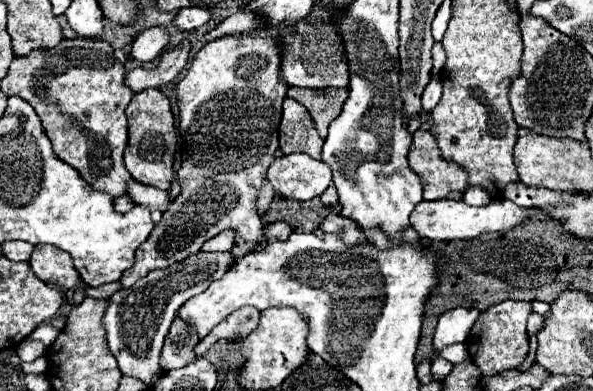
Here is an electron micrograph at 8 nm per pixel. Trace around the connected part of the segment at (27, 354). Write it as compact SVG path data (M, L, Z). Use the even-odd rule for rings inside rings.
M27 338L17 346L17 356L21 358L21 362L33 362L35 358L45 354L45 344L41 340L33 340Z

